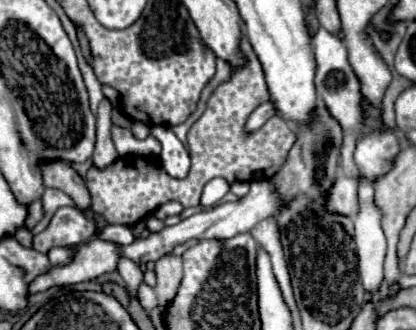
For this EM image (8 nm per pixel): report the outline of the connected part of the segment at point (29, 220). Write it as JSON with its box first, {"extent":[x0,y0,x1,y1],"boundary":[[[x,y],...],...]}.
{"extent":[26,200,43,229],"boundary":[[[36,200],[28,206],[28,217],[26,218],[26,227],[32,229],[43,217],[42,201]]]}

